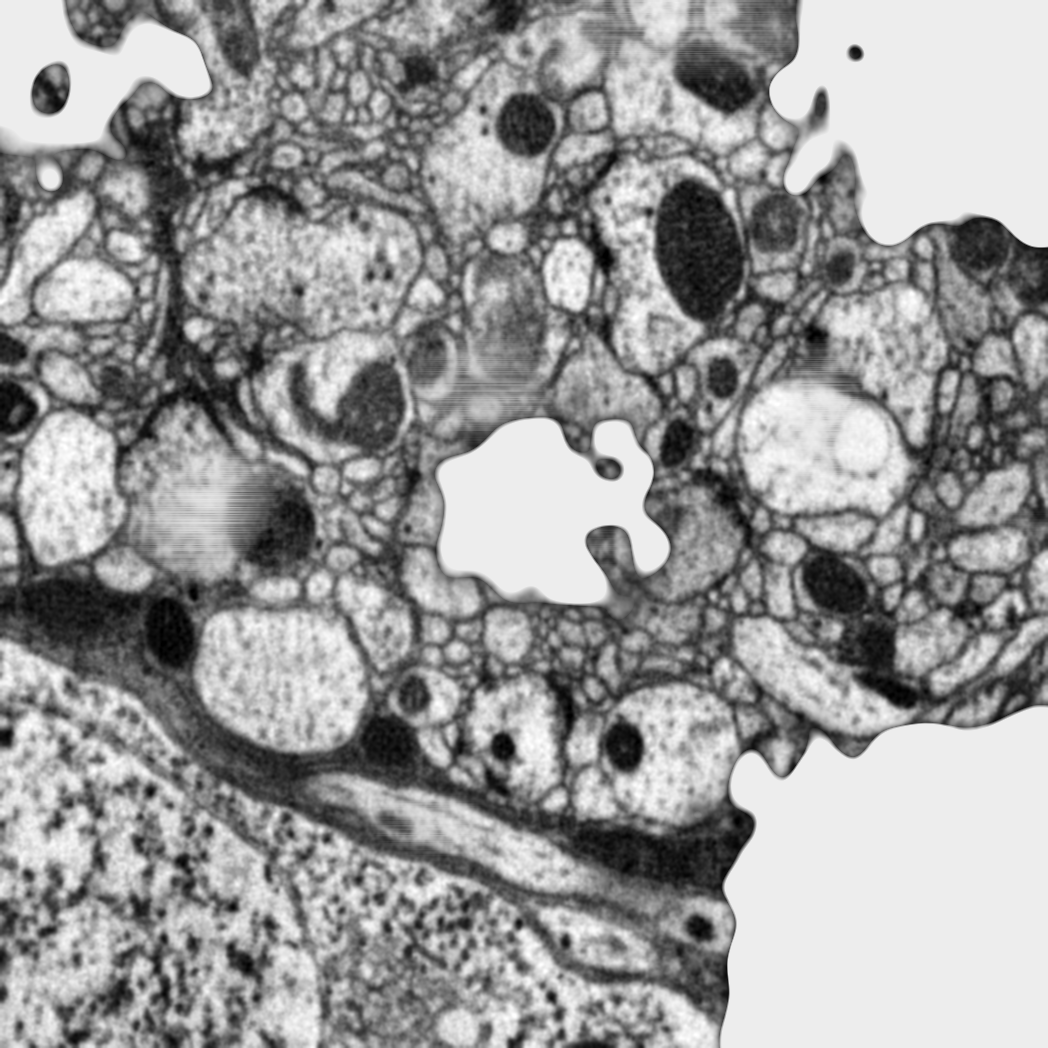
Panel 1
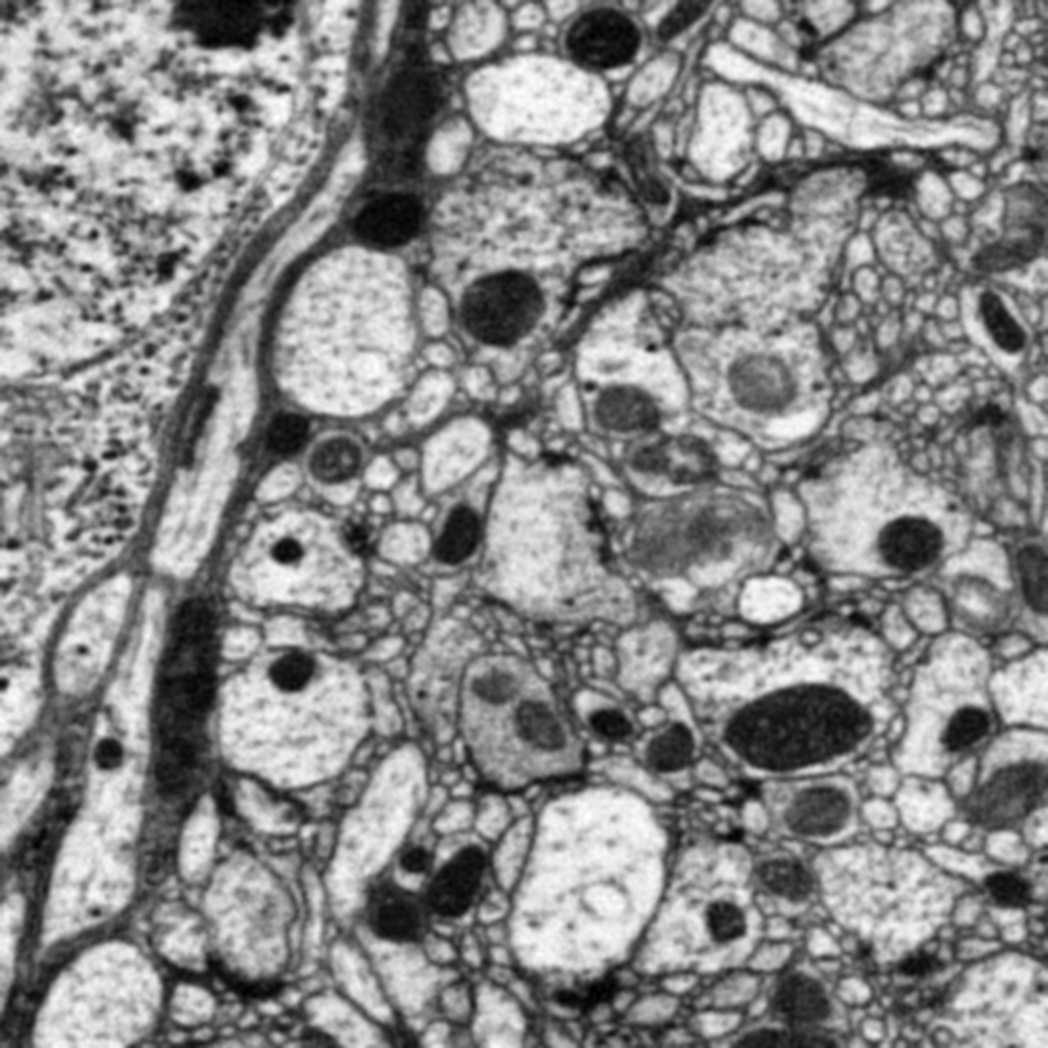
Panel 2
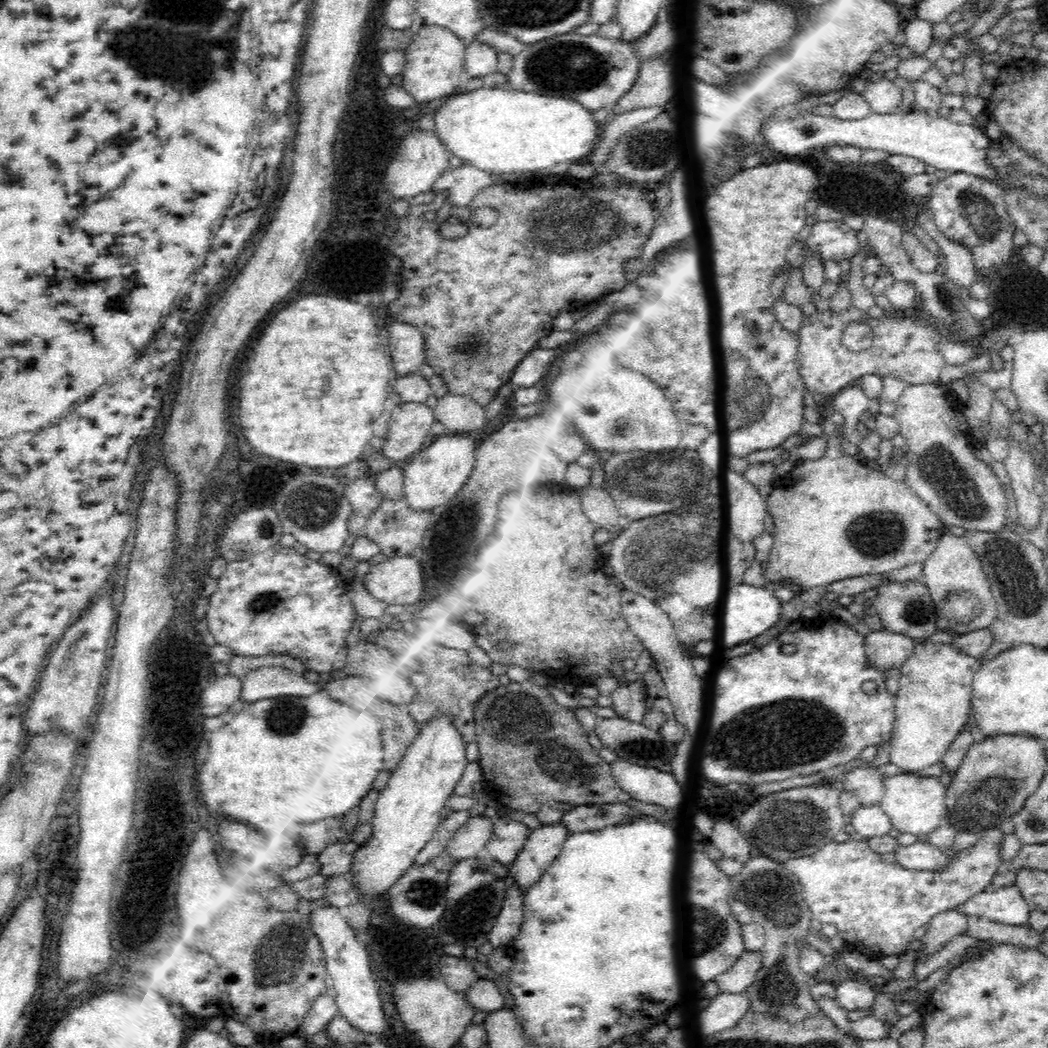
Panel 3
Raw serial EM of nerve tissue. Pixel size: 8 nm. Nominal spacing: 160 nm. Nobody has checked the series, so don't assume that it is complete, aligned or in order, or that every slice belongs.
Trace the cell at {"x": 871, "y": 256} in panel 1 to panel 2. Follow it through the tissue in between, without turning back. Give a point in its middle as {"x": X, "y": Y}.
{"x": 819, "y": 943}

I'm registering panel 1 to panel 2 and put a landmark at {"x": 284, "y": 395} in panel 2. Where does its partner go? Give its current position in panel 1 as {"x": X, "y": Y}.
{"x": 346, "y": 738}

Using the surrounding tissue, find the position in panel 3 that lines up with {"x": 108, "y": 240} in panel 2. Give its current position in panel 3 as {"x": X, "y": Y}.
{"x": 65, "y": 302}

